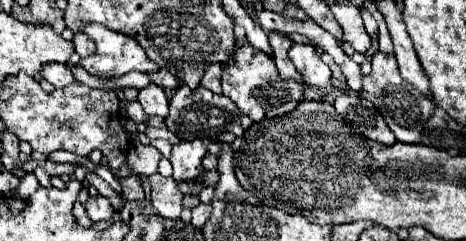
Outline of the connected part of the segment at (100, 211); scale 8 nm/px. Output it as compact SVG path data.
M94 196L94 198L88 198L88 202L84 204L86 206L86 212L88 212L88 218L92 222L100 222L100 220L110 220L114 210L108 202L108 198L104 196Z

